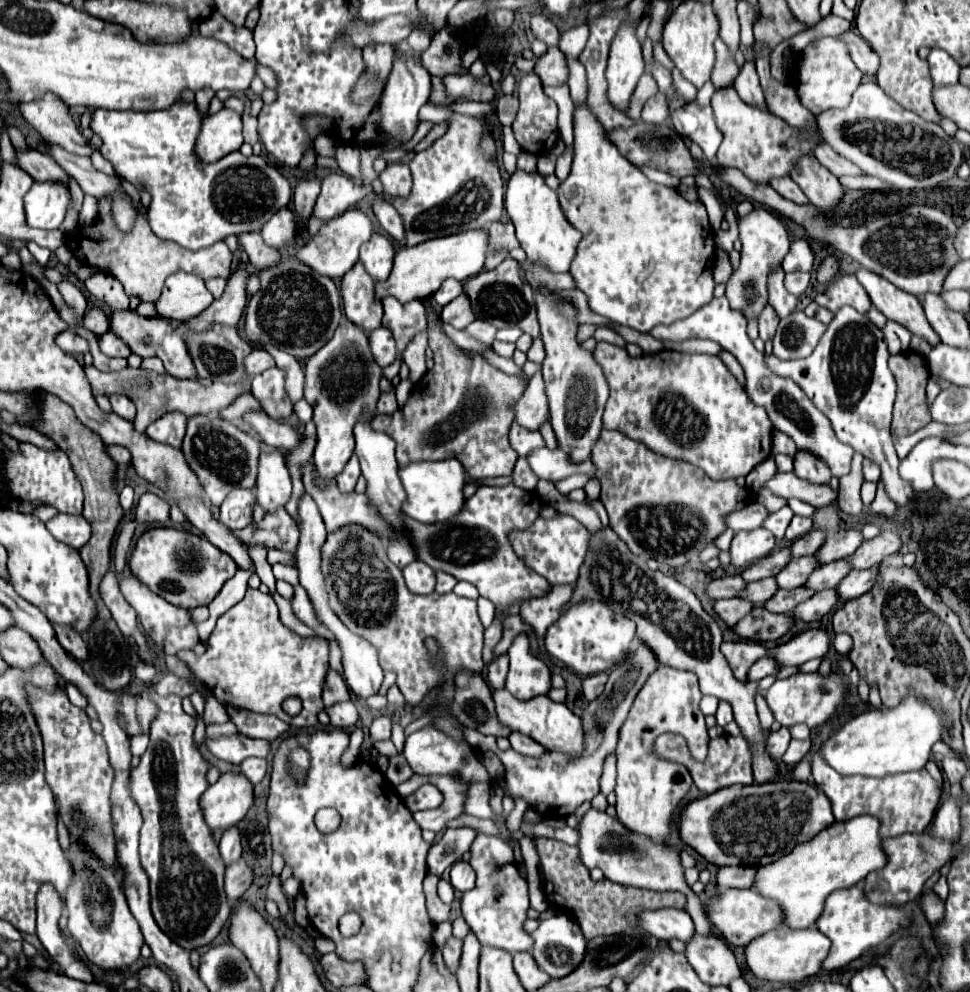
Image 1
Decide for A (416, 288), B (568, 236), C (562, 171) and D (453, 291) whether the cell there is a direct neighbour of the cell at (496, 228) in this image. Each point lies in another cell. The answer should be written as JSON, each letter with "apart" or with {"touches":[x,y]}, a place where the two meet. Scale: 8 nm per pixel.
{"A":{"touches":[489,240]},"B":{"touches":[514,233]},"C":"apart","D":"apart"}

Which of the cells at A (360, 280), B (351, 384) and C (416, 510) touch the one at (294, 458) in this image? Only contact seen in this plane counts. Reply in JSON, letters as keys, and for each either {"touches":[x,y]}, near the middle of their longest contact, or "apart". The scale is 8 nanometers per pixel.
{"A":"apart","B":{"touches":[316,438]},"C":"apart"}

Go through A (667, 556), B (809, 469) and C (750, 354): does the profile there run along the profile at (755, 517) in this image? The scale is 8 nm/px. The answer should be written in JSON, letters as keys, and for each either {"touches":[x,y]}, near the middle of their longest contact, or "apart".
{"A":{"touches":[734,510]},"B":"apart","C":"apart"}

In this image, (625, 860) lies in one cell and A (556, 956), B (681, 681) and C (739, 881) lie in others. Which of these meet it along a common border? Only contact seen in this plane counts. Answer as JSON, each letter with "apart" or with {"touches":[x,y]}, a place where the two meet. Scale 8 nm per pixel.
{"A":"apart","B":{"touches":[638,835]},"C":"apart"}

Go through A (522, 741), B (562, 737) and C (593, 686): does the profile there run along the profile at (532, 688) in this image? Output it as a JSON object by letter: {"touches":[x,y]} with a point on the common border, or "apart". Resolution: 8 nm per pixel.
{"A":"apart","B":{"touches":[522,699]},"C":"apart"}

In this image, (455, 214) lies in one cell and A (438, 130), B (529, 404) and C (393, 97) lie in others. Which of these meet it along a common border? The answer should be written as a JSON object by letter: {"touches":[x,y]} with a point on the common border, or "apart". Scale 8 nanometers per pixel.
{"A":{"touches":[437,138]},"B":"apart","C":{"touches":[419,110]}}

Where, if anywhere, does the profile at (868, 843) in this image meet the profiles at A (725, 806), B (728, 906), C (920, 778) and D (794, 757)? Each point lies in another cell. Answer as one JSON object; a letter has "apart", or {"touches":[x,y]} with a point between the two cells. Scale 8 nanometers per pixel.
{"A":{"touches":[795,846]},"B":{"touches":[775,901]},"C":{"touches":[865,814]},"D":"apart"}

